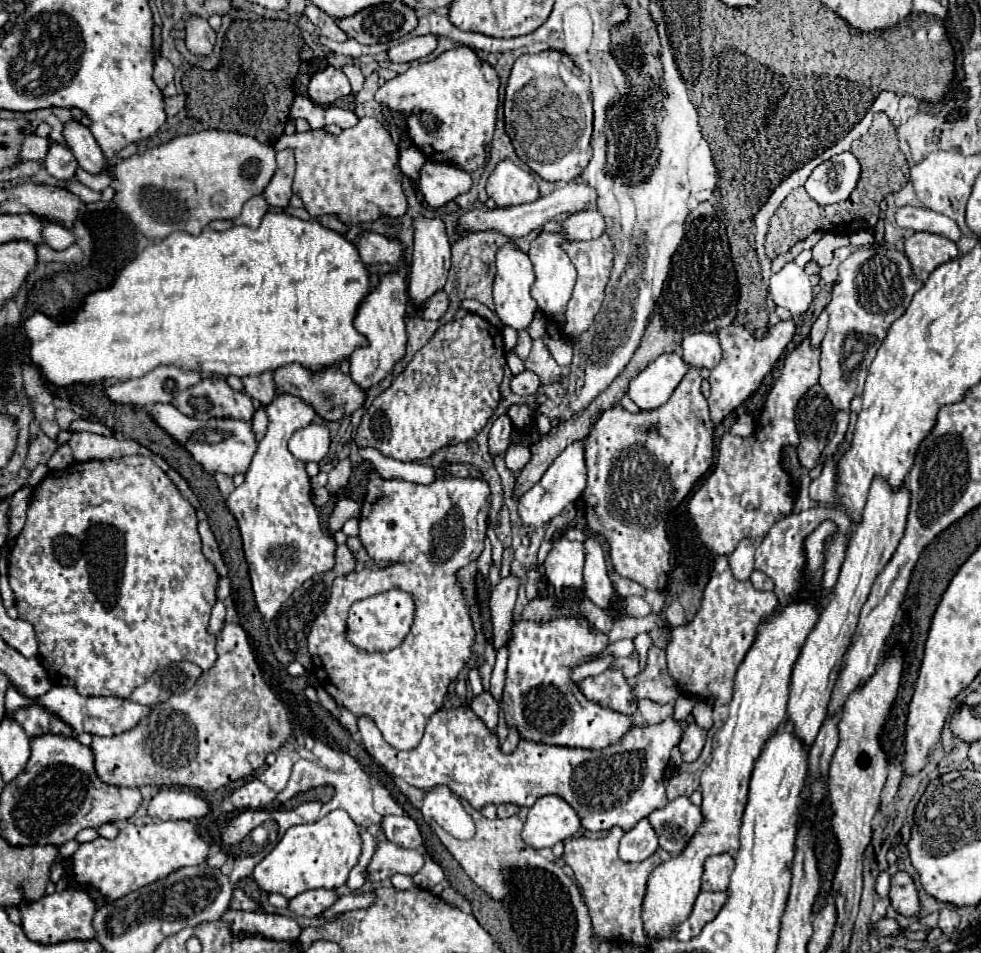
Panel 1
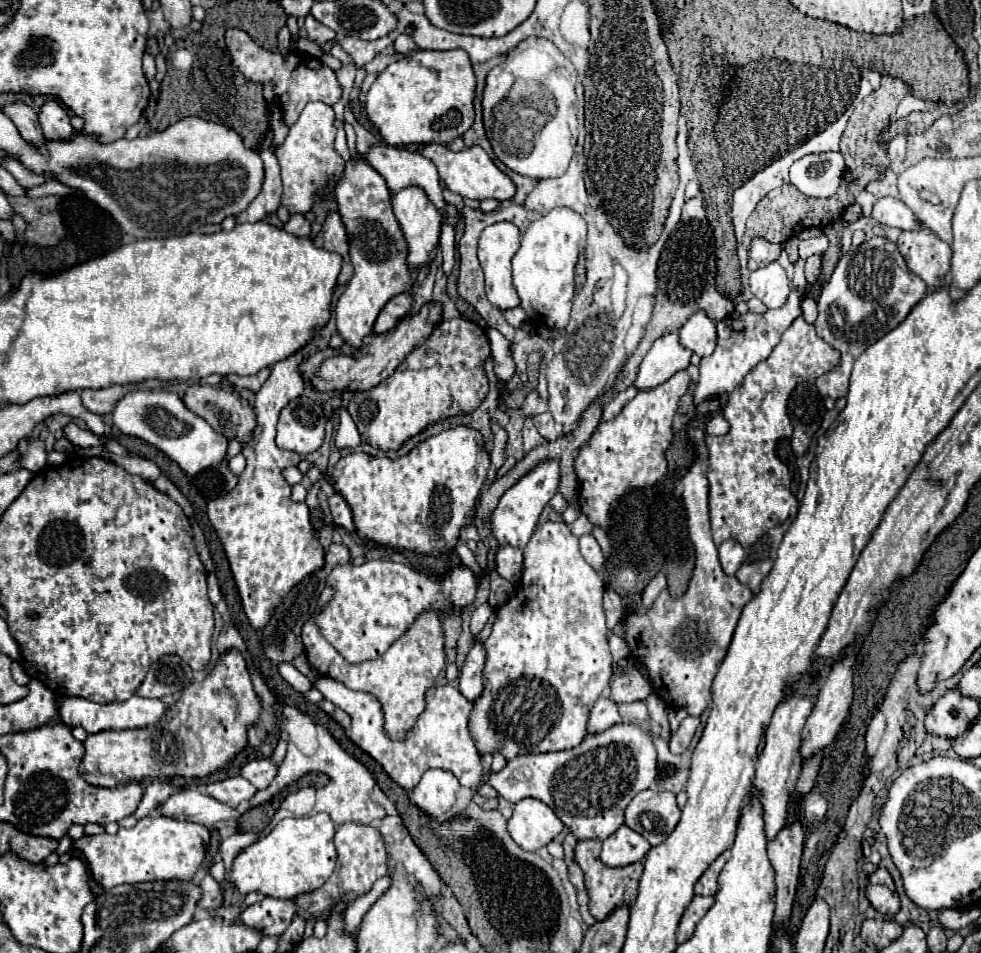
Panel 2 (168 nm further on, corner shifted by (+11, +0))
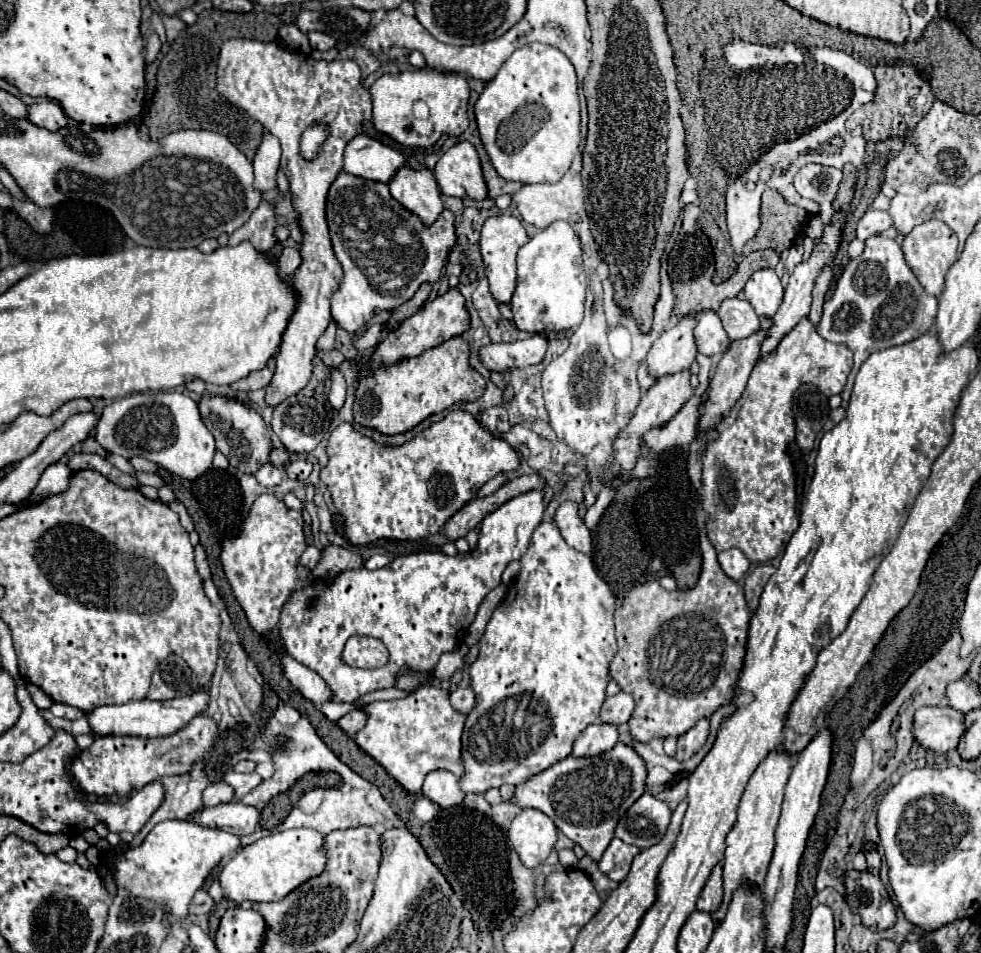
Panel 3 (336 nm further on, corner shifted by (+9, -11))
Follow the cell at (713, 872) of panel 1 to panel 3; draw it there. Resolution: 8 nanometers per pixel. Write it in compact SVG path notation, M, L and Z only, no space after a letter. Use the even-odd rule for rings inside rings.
M719 862L711 870L711 876L701 890L701 896L697 900L697 910L713 914L721 906L721 902L723 902L723 878L721 878L721 874L723 874L723 864Z

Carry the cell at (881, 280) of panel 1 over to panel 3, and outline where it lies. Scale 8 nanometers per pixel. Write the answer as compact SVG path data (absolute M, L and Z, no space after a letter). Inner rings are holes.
M881 234L867 238L863 254L851 260L837 280L835 292L825 302L825 310L817 326L821 338L845 344L855 354L855 366L849 374L845 390L841 392L841 406L847 408L855 374L873 352L907 344L927 334L933 326L935 314L937 298L923 290L913 270L905 262L901 246L893 238L885 238Z

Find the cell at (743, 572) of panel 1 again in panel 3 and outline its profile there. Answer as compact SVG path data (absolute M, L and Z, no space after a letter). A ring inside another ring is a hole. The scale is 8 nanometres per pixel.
M729 548L729 550L719 552L717 560L719 560L723 572L733 580L739 580L749 570L749 560L745 558L745 554L739 548Z

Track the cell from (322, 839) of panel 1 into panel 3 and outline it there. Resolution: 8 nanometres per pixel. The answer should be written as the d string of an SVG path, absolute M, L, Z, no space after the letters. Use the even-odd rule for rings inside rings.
M293 828L279 834L265 836L249 846L243 846L221 870L219 884L225 898L241 904L243 900L251 902L275 902L287 896L291 890L307 882L309 878L325 870L325 850L323 836L317 830Z

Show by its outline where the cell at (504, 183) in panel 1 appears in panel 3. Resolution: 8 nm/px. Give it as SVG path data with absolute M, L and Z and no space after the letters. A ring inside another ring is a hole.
M461 140L451 146L435 166L435 178L445 196L457 198L487 198L487 186L481 172L481 162L477 150L471 142Z

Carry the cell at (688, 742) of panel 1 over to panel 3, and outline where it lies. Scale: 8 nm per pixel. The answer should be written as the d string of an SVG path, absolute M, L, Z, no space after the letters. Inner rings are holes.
M703 718L697 722L695 728L691 728L689 732L685 732L679 740L677 740L677 760L689 760L695 752L699 752L705 744L709 736L709 720Z

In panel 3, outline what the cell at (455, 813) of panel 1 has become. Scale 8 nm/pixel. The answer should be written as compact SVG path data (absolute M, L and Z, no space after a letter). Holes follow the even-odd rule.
M433 770L425 776L423 796L439 804L441 808L457 806L465 798L463 790L459 788L459 778L453 776L453 772L445 772L445 770Z

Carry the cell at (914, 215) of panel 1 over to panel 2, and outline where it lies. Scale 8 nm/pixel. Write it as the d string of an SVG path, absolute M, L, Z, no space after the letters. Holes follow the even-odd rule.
M883 197L873 205L873 219L877 223L883 223L887 227L897 227L901 231L915 231L921 229L919 219L903 201L893 199L893 197Z

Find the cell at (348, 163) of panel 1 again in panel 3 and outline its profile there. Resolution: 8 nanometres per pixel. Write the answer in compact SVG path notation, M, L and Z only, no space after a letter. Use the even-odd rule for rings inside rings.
M313 124L313 126L309 126L309 128L305 130L303 138L301 138L301 154L303 154L307 160L315 158L317 150L319 150L319 146L323 144L325 138L327 138L327 128L325 128L323 124Z

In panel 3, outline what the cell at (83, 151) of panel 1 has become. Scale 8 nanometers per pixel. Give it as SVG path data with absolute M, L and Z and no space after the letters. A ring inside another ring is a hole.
M45 100L45 102L35 102L27 106L27 118L47 130L59 130L67 124L67 116L63 108L57 102Z

